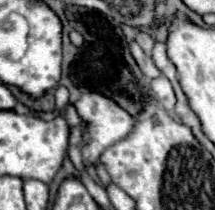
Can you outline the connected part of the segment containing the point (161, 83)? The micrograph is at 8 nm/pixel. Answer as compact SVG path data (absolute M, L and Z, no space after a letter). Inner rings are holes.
M160 75L160 77L156 77L156 79L150 83L150 87L152 87L152 91L156 93L160 105L162 105L166 111L172 111L174 105L176 105L176 95L174 95L174 89L172 89L170 81L168 81L164 75Z

